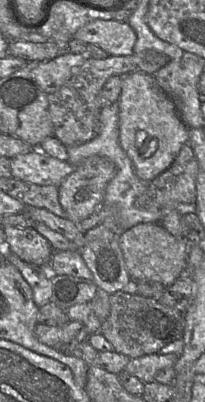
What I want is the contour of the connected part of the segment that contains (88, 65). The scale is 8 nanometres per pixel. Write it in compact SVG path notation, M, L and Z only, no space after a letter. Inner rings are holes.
M155 50L127 56L108 56L104 59L86 59L63 86L49 94L48 111L54 128L53 136L65 147L93 139L100 132L100 92L108 79L114 75L123 76L132 72L154 75L170 61L167 55Z

